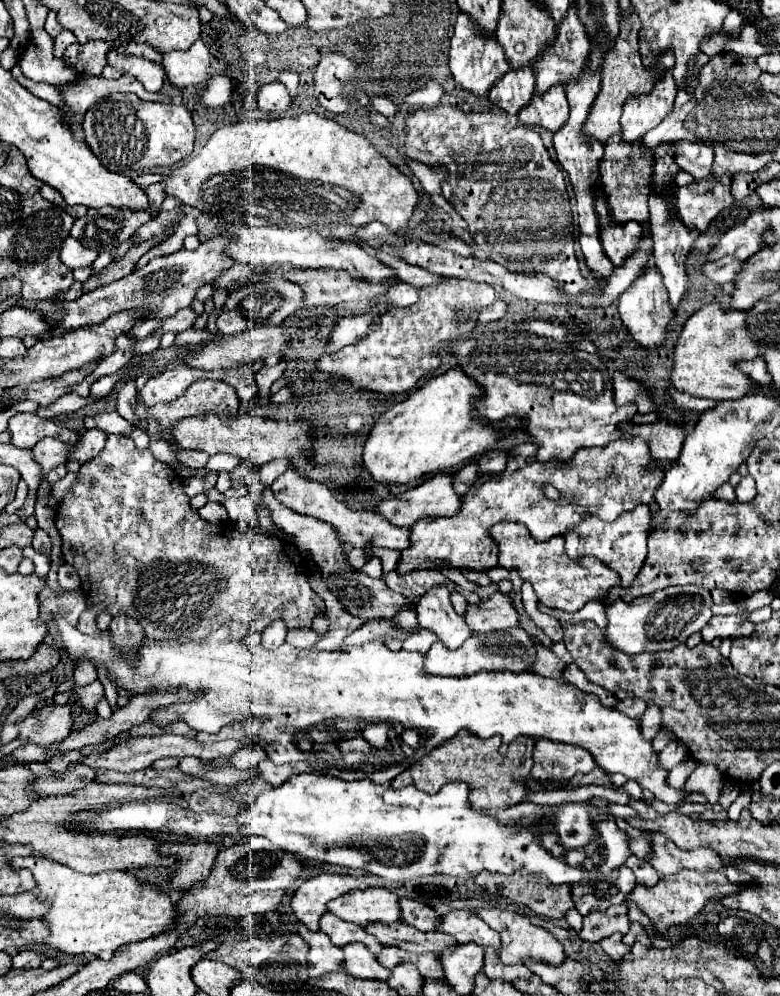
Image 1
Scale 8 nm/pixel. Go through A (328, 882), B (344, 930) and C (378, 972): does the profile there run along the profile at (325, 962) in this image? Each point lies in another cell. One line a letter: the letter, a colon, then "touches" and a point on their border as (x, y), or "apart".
A: touches (307, 926)
B: touches (330, 939)
C: touches (343, 959)

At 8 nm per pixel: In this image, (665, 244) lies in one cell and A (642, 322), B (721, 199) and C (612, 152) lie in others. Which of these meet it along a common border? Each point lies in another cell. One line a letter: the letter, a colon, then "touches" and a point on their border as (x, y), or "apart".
A: touches (664, 286)
B: touches (684, 224)
C: touches (648, 206)

